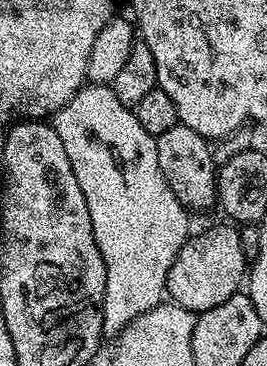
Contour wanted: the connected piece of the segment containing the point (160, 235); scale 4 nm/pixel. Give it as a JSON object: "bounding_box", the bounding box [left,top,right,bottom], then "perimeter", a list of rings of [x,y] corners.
{"bounding_box":[52,83,191,335],"perimeter":[[[87,83],[78,90],[59,113],[55,113],[52,124],[64,151],[72,163],[76,183],[84,191],[84,203],[88,203],[88,215],[92,215],[92,235],[100,255],[104,259],[106,286],[102,300],[102,331],[106,335],[121,333],[124,326],[132,323],[144,311],[163,304],[167,296],[168,271],[180,251],[180,247],[191,236],[191,214],[182,206],[180,199],[172,195],[172,187],[160,171],[160,159],[156,155],[156,137],[140,125],[135,110],[116,99],[110,85]]]}

